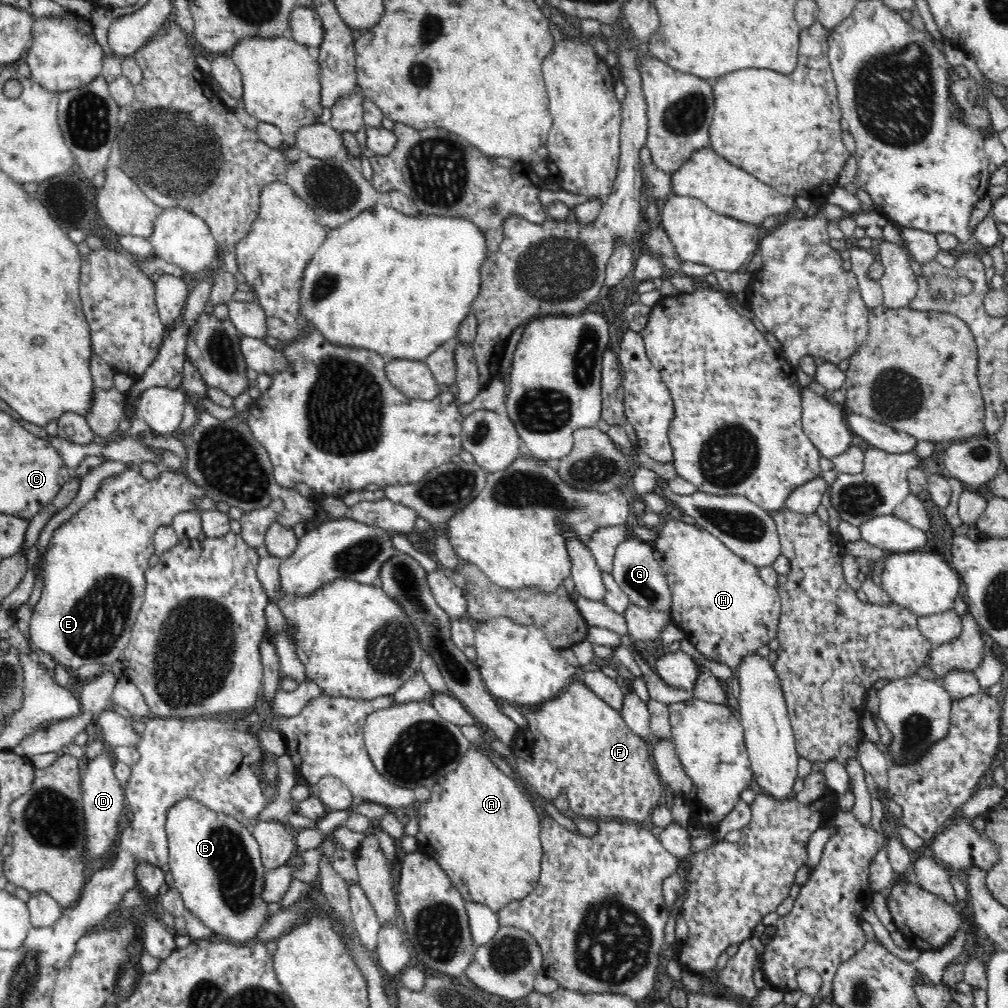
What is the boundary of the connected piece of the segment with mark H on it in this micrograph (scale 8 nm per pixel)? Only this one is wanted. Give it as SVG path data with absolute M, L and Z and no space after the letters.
M665 517L653 545L672 593L670 618L698 652L735 670L745 656L776 638L780 595L762 580L757 566L734 554L710 532L680 518Z

